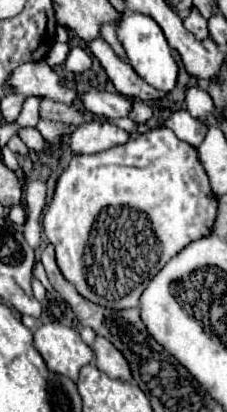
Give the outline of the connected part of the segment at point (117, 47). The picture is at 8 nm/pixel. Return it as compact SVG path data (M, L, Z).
M104 25L102 27L102 39L116 51L116 55L120 55L120 59L124 59L124 63L128 63L130 65L130 61L128 61L128 55L126 55L126 51L124 51L124 47L120 45L120 41L118 41L118 35L116 35L116 27L112 27L112 25Z

